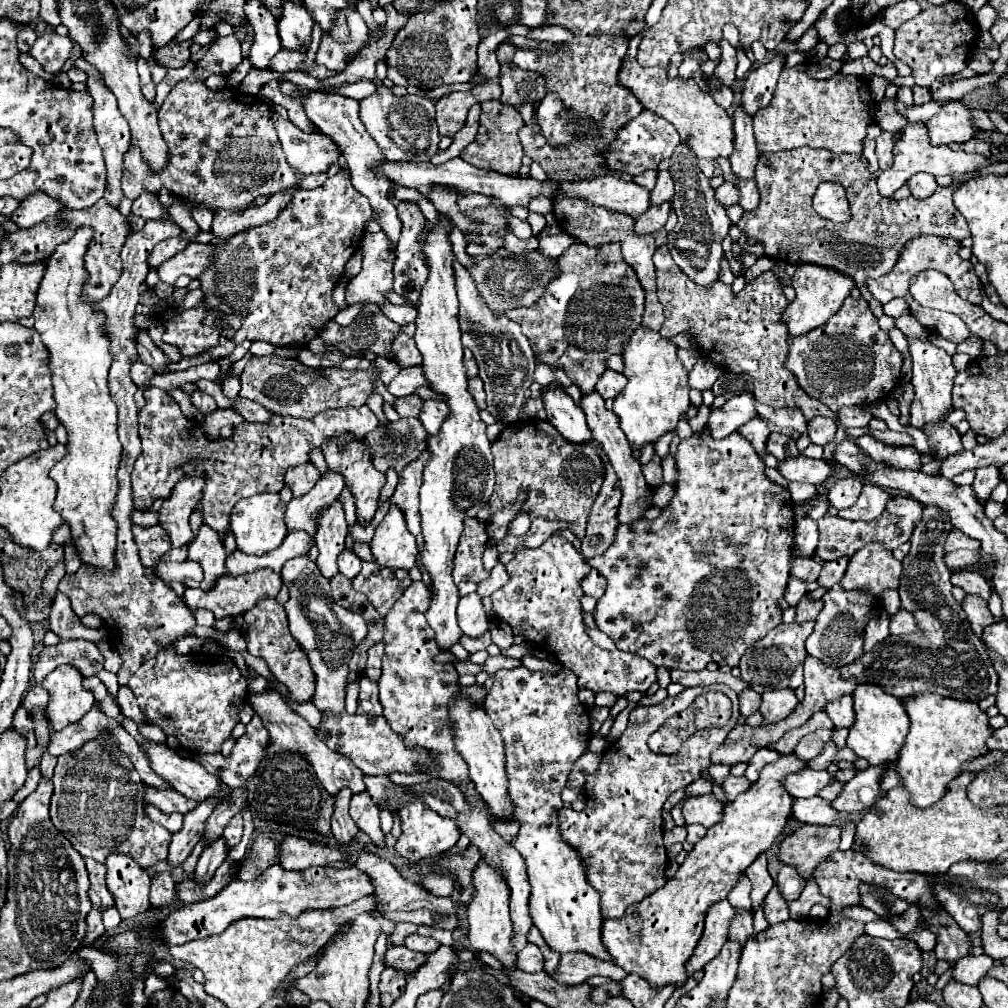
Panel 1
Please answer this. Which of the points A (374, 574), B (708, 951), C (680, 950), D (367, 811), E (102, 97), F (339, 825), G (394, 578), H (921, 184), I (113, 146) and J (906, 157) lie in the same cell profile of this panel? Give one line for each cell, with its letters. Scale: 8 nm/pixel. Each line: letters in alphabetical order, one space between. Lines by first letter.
A G
B
C
D
E I
F
H
J

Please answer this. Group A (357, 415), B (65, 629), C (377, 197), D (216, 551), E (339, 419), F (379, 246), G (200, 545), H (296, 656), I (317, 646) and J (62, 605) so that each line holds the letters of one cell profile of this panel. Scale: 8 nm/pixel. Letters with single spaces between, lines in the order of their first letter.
A E
B J
C
D G
F
H
I

